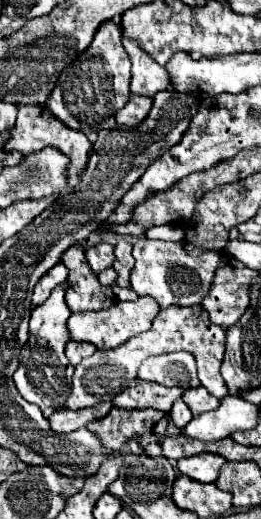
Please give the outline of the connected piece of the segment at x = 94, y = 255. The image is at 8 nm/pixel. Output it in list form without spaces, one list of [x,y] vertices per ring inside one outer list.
[[[97,243],[97,245],[93,245],[93,247],[89,247],[85,251],[85,257],[87,257],[89,267],[95,273],[101,273],[103,269],[111,267],[111,263],[113,263],[113,257],[115,257],[113,255],[113,245],[109,245],[109,243]]]

